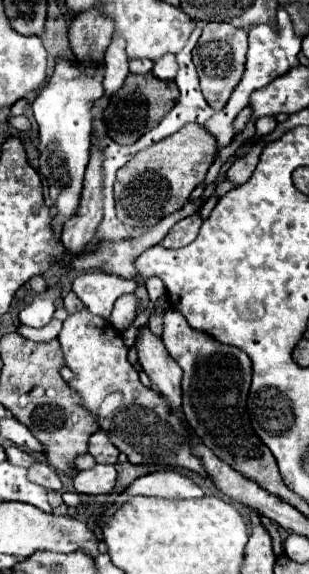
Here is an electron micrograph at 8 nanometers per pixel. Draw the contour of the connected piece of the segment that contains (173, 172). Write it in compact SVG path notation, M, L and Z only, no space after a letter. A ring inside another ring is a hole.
M188 123L178 133L170 135L170 139L162 139L140 151L116 175L114 199L118 219L130 227L154 227L166 215L180 211L188 203L190 193L204 181L214 155L214 137L196 123Z

